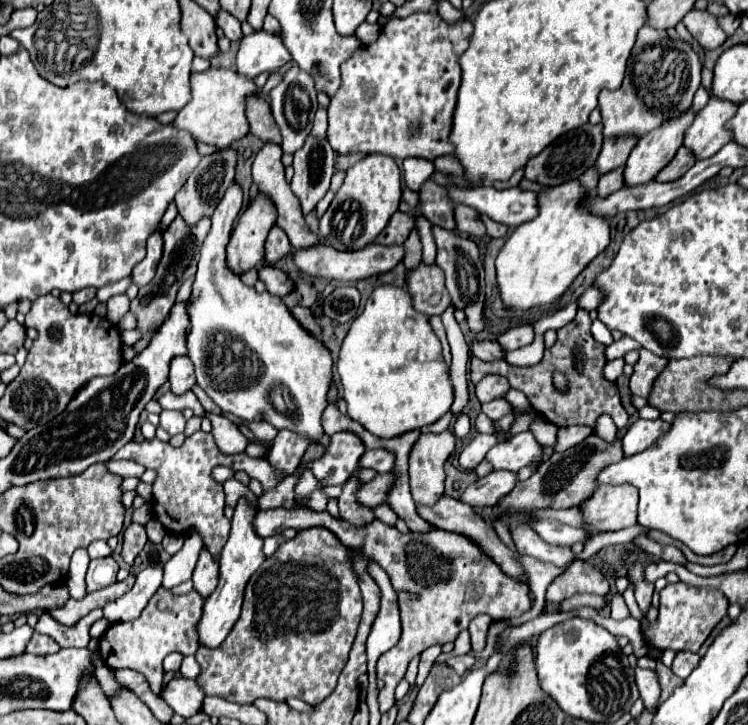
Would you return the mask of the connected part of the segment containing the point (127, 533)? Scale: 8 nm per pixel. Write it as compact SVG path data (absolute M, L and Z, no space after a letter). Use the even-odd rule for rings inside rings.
M130 523L124 529L124 543L122 543L121 557L130 566L133 565L136 555L146 545L146 531L138 523Z

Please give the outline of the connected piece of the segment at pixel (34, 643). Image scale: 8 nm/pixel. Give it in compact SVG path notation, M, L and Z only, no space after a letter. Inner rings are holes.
M34 633L32 639L26 645L24 653L34 653L34 655L46 655L46 653L56 653L60 651L60 645L54 643L54 639L48 639L46 635Z

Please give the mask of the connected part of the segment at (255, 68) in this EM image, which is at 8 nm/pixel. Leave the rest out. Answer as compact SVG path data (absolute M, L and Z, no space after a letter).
M256 31L244 37L240 41L240 49L236 55L238 73L250 79L254 79L264 71L280 69L290 61L292 61L292 55L288 53L282 39L266 31Z

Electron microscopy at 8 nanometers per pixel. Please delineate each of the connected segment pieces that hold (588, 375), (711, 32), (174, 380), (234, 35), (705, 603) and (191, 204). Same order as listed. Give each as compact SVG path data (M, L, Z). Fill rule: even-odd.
M578 311L576 319L572 323L568 323L566 327L562 327L558 331L558 339L556 343L544 351L544 357L538 365L532 367L512 367L506 361L480 361L476 357L470 359L470 379L472 383L478 383L482 377L486 375L502 375L508 381L512 381L512 389L522 391L530 405L550 423L562 427L562 425L588 425L588 427L596 427L596 421L600 415L610 415L614 425L618 429L628 425L628 413L624 411L622 403L620 403L620 395L614 383L608 383L602 377L602 369L606 365L604 359L604 345L596 343L592 339L590 333L590 317L588 311ZM560 369L570 383L570 389L566 393L558 393L552 385L552 373Z
M692 9L692 11L686 13L682 23L690 31L690 35L698 41L698 45L702 49L706 49L706 51L708 49L716 49L716 47L720 47L726 41L726 33L720 29L716 17L710 15L708 11Z
M186 355L172 359L168 383L170 383L170 391L174 395L188 393L196 385L196 379L192 375L192 363L188 363L188 357Z
M220 11L218 17L216 17L216 25L224 29L224 35L230 39L230 41L238 41L242 39L242 31L240 31L240 21L232 15L226 15L226 11Z
M682 581L678 583L668 583L660 591L660 609L658 609L658 619L654 623L648 623L648 627L642 631L642 637L646 645L656 647L656 649L672 649L672 651L692 651L696 653L700 645L708 639L710 631L720 623L720 619L726 615L728 601L720 601L722 597L720 591L710 589L710 587L692 587Z
M222 149L220 153L214 155L206 155L202 157L200 165L196 167L196 171L188 177L188 181L184 183L184 187L180 189L180 193L176 195L174 203L178 207L180 217L186 221L186 225L192 229L202 217L210 217L216 209L216 205L222 201L228 185L234 181L234 167L236 167L236 151L232 149Z

